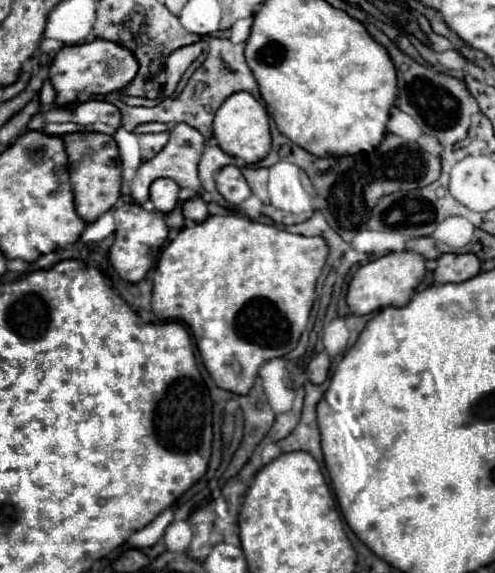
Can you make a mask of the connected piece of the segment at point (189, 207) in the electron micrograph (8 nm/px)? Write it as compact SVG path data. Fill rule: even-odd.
M196 195L194 199L188 199L182 207L184 217L194 221L194 223L202 223L208 219L208 205L204 203L204 199L200 195Z

